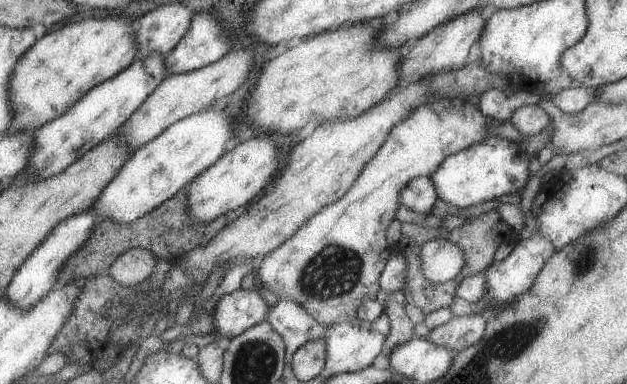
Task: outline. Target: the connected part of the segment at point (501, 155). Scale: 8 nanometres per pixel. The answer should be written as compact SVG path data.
M498 135L490 136L445 157L428 177L438 198L454 207L468 207L506 193L522 191L530 178L527 173L529 159L516 142Z

